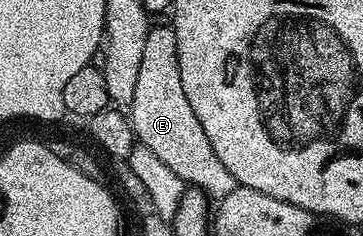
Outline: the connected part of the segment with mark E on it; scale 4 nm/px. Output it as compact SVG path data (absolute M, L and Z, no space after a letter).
M155 25L149 29L146 42L144 42L133 102L128 107L128 117L133 124L135 139L141 145L151 149L187 185L205 191L207 197L214 200L220 200L237 186L235 177L216 156L212 144L208 143L208 136L205 135L204 128L200 127L200 122L196 120L192 104L188 103L188 96L185 95L183 84L180 81L176 36L173 27L169 25L158 27Z

